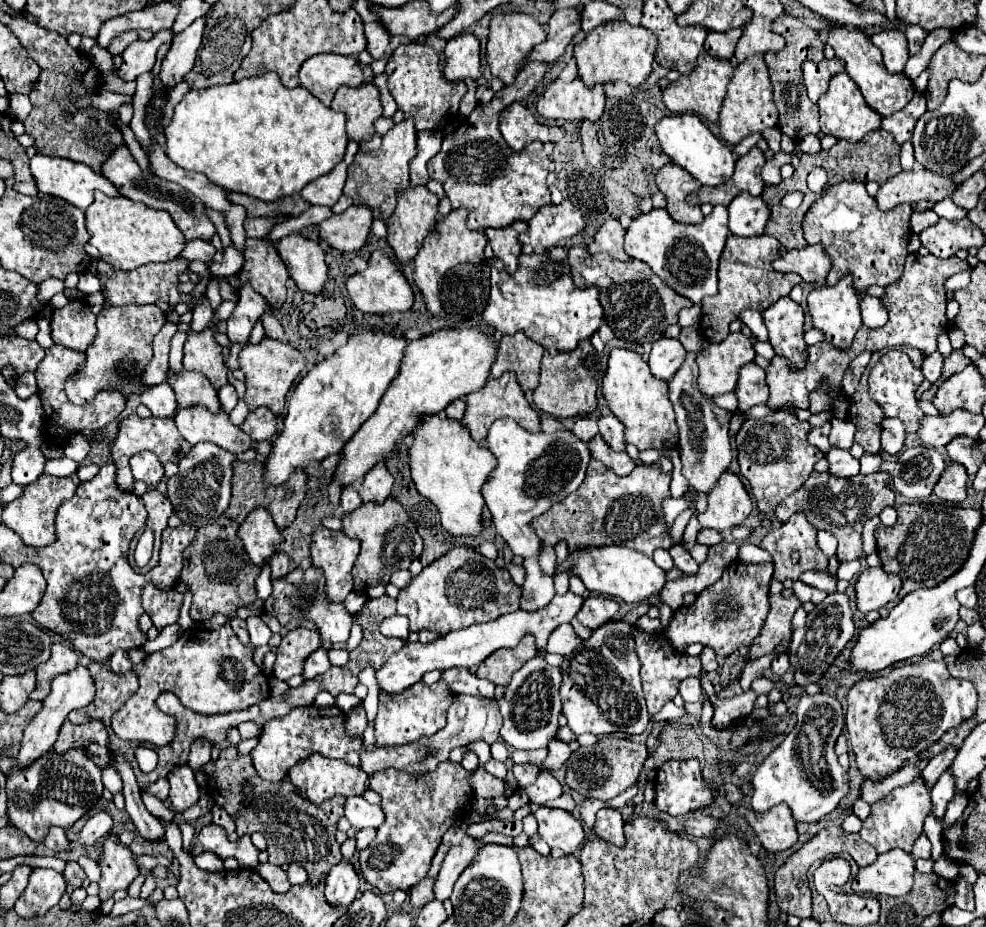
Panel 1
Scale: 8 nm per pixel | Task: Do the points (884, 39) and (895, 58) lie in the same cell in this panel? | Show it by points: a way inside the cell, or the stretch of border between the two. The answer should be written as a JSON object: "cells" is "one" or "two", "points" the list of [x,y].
{"cells":"one","points":[[895,48]]}

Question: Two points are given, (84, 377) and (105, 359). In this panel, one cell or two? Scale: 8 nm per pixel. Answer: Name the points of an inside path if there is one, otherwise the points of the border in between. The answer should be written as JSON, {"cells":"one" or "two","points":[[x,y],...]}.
{"cells":"one","points":[[94,368]]}

